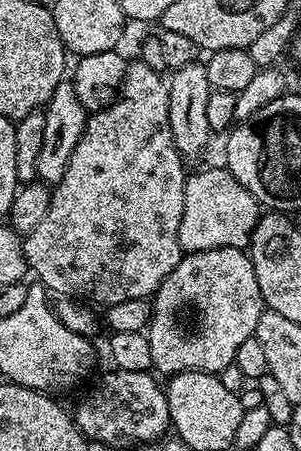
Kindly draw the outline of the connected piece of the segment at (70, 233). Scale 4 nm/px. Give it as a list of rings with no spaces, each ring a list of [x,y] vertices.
[[[140,61],[130,62],[125,69],[125,80],[116,101],[101,111],[94,111],[88,116],[83,137],[79,137],[79,145],[75,145],[75,153],[71,153],[71,161],[67,161],[67,173],[63,173],[63,181],[52,188],[49,196],[47,217],[35,225],[35,229],[27,232],[23,239],[25,262],[28,270],[38,275],[40,286],[46,292],[57,294],[57,297],[76,297],[81,301],[105,303],[112,305],[119,301],[132,299],[148,300],[159,289],[161,282],[166,279],[179,265],[182,257],[179,245],[179,221],[183,221],[183,201],[185,200],[185,181],[187,170],[183,157],[177,152],[175,137],[171,133],[171,117],[169,116],[169,85],[166,76],[155,70],[151,65]]]

